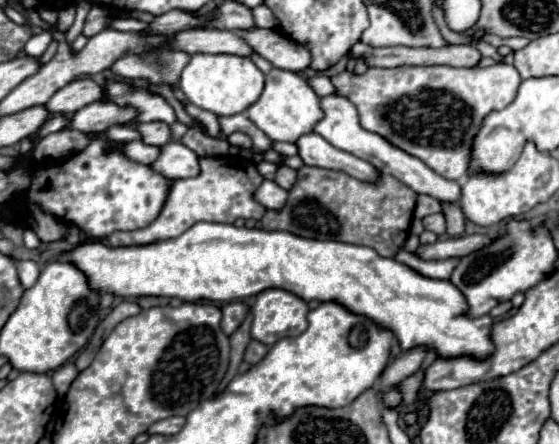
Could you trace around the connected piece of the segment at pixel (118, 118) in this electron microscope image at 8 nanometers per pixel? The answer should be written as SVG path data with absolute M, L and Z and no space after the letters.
M92 102L70 118L70 126L80 132L102 132L110 126L128 126L138 116L134 106L120 106L116 102Z

